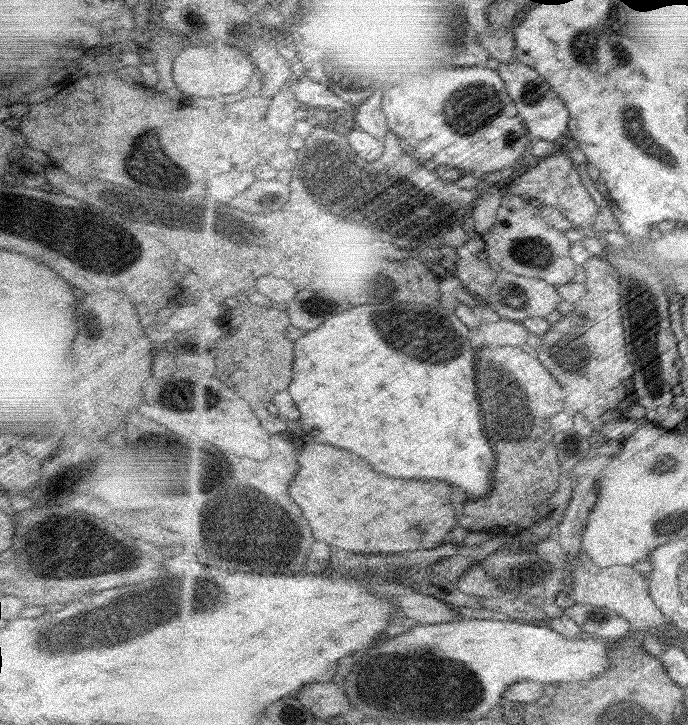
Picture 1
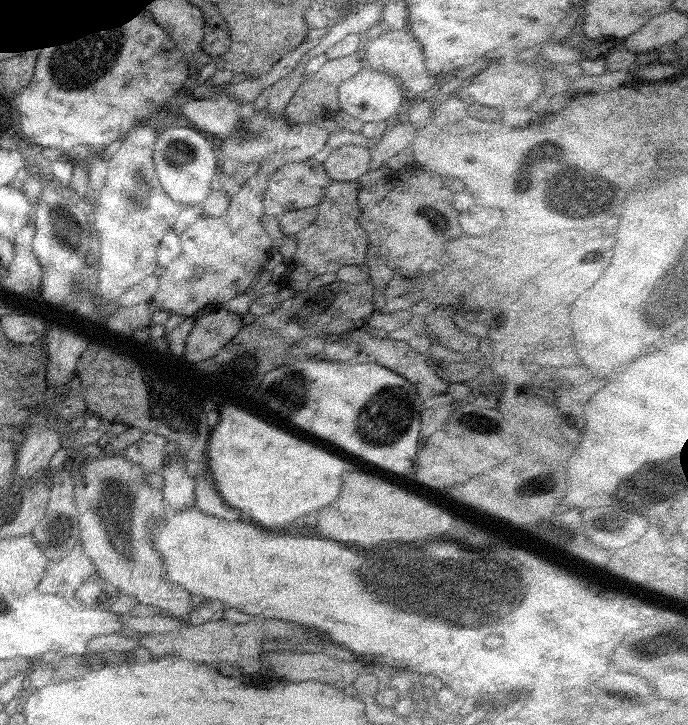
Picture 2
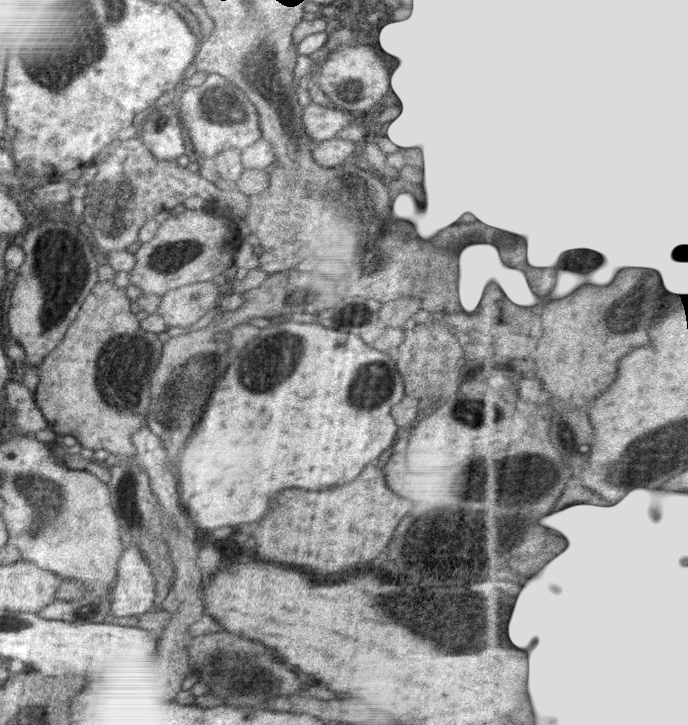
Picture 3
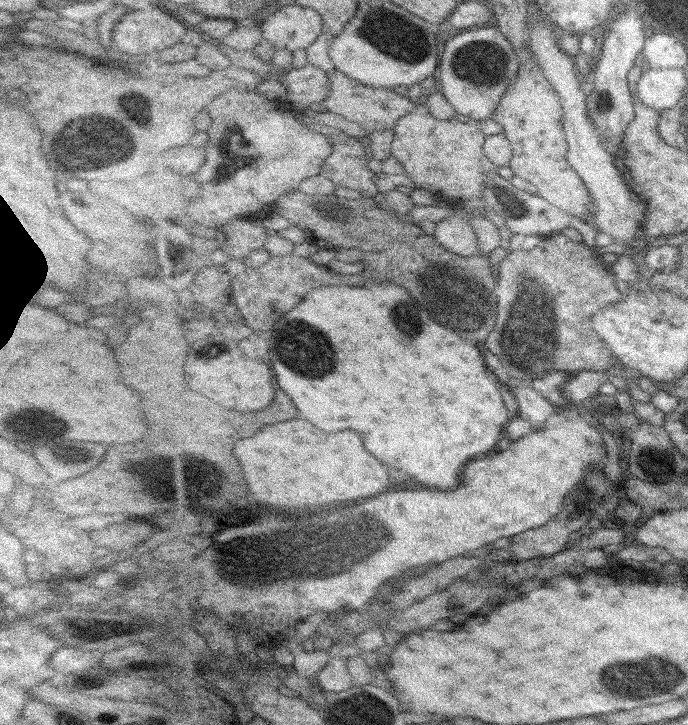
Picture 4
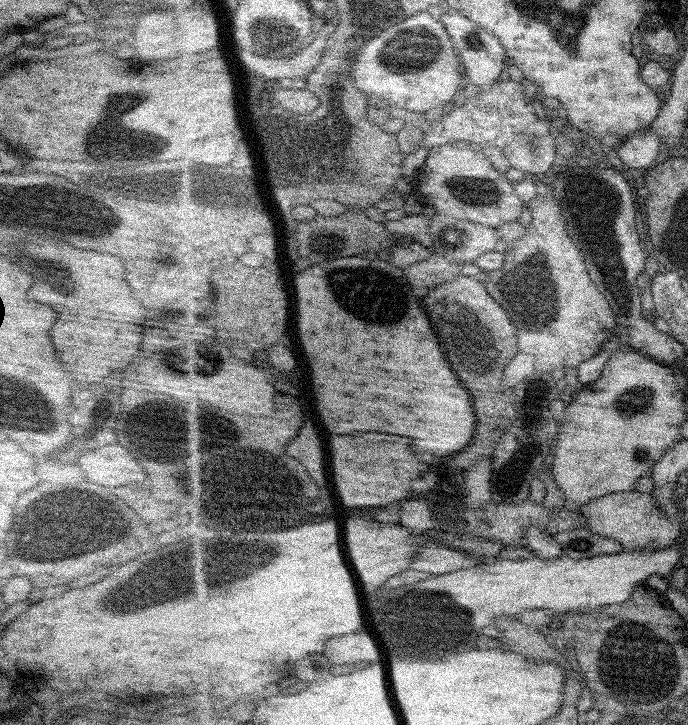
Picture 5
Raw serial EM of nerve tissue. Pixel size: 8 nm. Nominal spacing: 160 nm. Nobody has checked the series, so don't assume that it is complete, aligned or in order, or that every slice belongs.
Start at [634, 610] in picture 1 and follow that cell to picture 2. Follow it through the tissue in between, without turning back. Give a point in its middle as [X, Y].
[22, 560]

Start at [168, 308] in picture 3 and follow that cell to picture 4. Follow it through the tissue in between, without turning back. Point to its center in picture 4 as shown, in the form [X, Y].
[458, 235]

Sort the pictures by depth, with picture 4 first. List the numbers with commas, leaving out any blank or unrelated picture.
4, 2, 3, 5, 1

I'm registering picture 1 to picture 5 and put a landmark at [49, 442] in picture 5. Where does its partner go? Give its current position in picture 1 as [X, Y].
[55, 460]

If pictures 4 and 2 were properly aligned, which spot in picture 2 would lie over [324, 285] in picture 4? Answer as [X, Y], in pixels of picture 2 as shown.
[354, 366]

